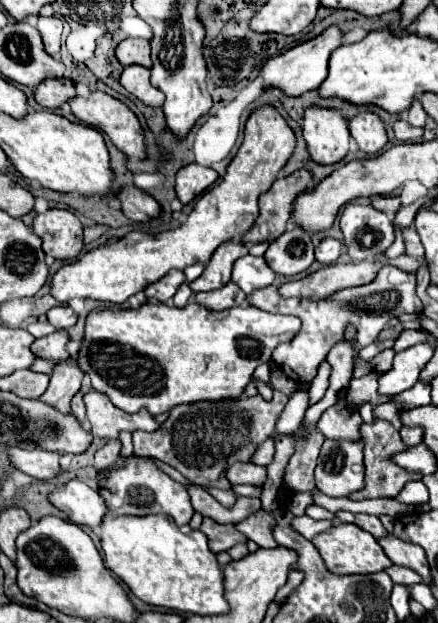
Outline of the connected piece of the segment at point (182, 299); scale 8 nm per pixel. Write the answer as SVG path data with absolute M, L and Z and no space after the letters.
M183 284L183 286L179 286L179 290L177 290L177 294L173 296L173 304L175 306L185 306L187 302L189 302L189 298L193 296L193 290L187 286L187 284Z

